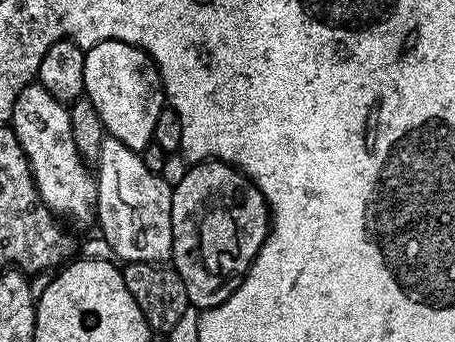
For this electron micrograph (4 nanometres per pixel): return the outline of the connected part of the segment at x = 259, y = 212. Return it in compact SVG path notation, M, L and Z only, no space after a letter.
M222 160L190 167L183 182L172 185L172 267L177 269L194 309L222 304L241 285L271 231L269 204L249 177Z

